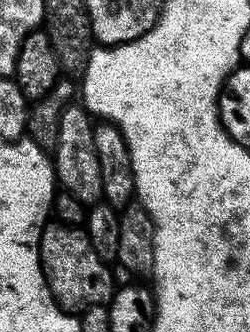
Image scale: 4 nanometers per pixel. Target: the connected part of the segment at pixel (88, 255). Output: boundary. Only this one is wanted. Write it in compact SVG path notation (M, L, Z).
M58 221L48 222L39 237L39 265L55 304L68 313L82 313L110 304L117 290L117 282L107 268L110 267L108 260L101 258L89 237L77 227Z

